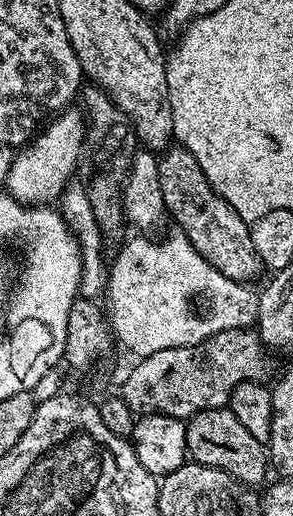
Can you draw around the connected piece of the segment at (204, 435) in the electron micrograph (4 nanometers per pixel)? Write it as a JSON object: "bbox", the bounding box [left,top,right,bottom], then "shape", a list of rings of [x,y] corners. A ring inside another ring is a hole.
{"bbox":[186,406,268,488],"shape":[[[229,406],[217,407],[216,409],[208,409],[196,413],[186,423],[186,449],[189,458],[200,465],[208,465],[220,469],[224,473],[228,473],[232,477],[236,477],[247,487],[257,488],[258,483],[265,484],[266,467],[268,471],[268,451],[260,441],[256,441],[256,437],[252,437],[252,433],[248,433],[248,429],[244,429],[244,425],[240,425],[236,413],[230,411]]]}

